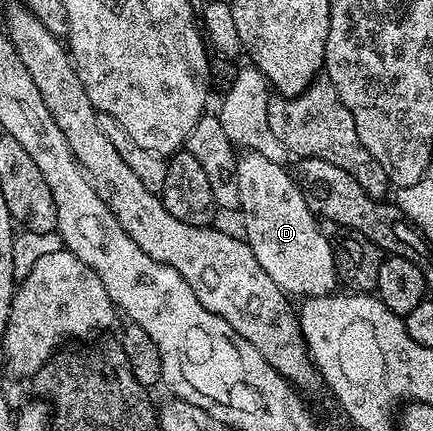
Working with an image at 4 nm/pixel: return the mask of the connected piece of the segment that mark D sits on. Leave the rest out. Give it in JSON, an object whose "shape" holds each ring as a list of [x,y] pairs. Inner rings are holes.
{"shape":[[[253,150],[241,153],[236,160],[236,183],[238,184],[239,213],[244,213],[243,241],[252,250],[254,260],[262,264],[266,276],[278,284],[278,288],[289,296],[300,294],[301,299],[321,298],[337,289],[336,265],[332,255],[332,243],[324,233],[312,209],[306,204],[302,192],[296,186],[291,173],[281,163],[266,160],[264,156]]]}

